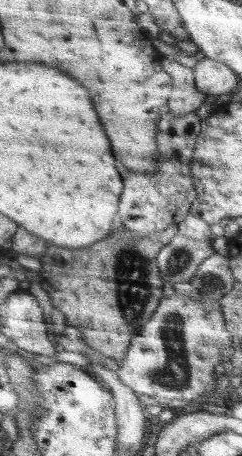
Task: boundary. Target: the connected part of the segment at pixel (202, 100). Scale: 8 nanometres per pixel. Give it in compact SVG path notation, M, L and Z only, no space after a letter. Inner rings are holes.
M168 57L165 70L173 75L174 87L176 87L168 106L174 116L188 116L212 100L209 94L202 93L197 88L195 67L184 66L175 58Z

